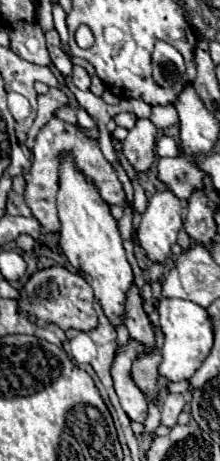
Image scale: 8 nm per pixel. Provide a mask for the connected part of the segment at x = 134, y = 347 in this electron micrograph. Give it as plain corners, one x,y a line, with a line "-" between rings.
128,341
126,347
120,347
116,353
116,359
112,363
112,379
114,379
114,389
118,393
120,405
126,411
126,415
132,421
144,423
146,415
148,415
148,401
144,397
144,393
134,385
132,377
130,377
130,367
134,357
142,351
144,347
136,341

